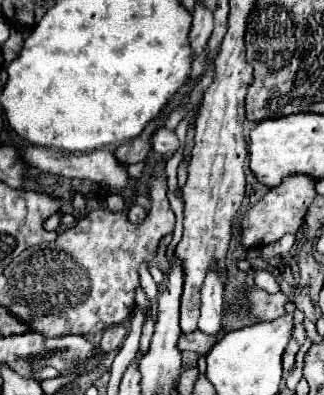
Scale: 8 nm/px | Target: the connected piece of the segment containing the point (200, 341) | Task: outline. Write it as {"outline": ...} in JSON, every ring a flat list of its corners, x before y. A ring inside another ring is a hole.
{"outline":[[194,331,188,335,180,335,178,349,192,349,198,355,206,355,216,343,216,335,206,335,202,331]]}

